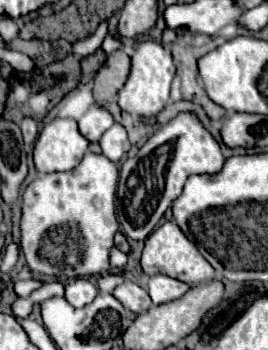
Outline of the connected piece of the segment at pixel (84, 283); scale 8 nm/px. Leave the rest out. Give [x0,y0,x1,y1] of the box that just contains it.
[64,278,98,308]

